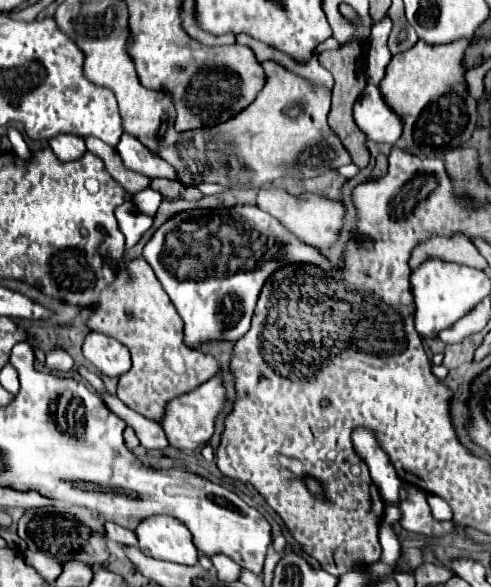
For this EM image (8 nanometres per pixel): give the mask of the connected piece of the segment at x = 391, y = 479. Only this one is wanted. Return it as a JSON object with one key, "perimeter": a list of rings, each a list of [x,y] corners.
{"perimeter":[[[366,427],[354,429],[352,435],[364,435],[354,441],[354,449],[358,457],[368,465],[374,485],[380,491],[380,497],[384,499],[384,521],[388,525],[396,525],[402,519],[400,511],[400,477],[396,475],[394,465],[390,463],[390,457],[384,453],[376,433]]]}

